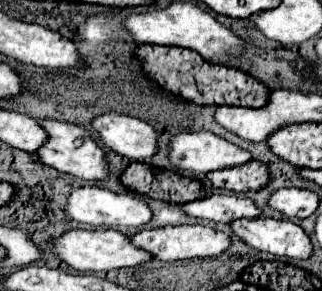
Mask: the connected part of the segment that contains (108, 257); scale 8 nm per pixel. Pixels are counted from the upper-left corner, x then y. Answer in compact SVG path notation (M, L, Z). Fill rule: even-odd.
M71 230L71 232L63 234L59 240L55 240L53 244L55 244L55 250L63 262L67 262L69 266L83 270L83 272L133 268L133 266L153 260L153 256L147 250L133 246L131 238L119 230Z

